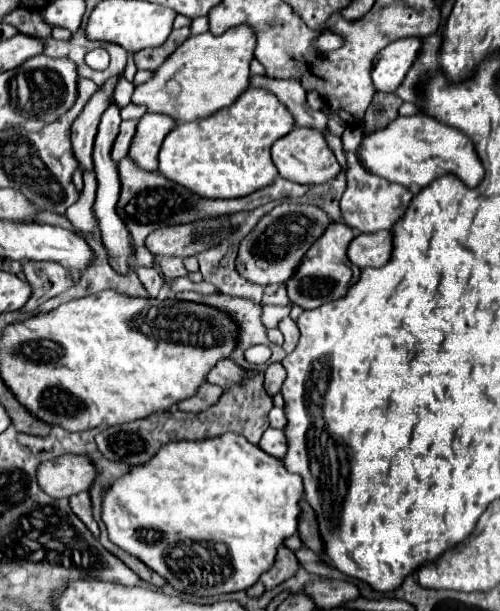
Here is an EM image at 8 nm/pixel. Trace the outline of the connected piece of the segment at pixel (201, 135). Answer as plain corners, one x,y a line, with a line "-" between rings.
249,86
231,106
215,112
209,118
201,118
195,122
177,124
171,134
167,134
161,152
159,152
159,172
169,180
197,192
205,198
241,198
255,190
269,186
277,178
277,168
271,160
271,146
275,140
289,134
295,126
291,112
279,102
279,98
267,88

